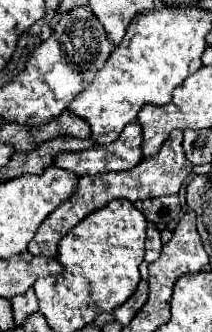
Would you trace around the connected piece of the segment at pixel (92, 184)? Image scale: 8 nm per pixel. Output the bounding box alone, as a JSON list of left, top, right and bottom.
[29,130,191,256]

